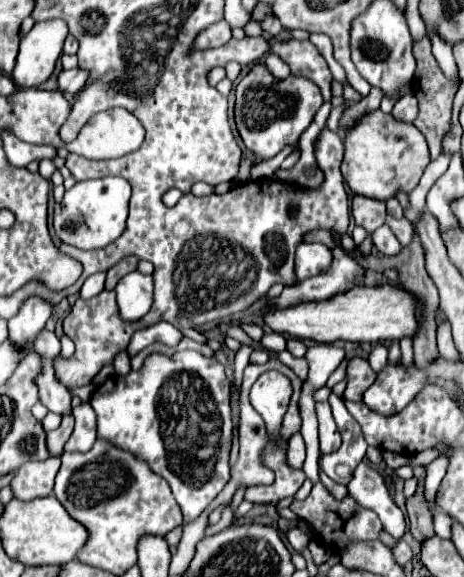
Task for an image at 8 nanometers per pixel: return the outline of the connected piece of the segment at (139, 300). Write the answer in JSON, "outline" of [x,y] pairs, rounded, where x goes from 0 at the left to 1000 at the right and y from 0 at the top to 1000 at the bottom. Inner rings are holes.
{"outline":[[[291,468],[252,489],[248,506],[265,551],[278,558],[300,555],[330,527],[330,482]]]}

